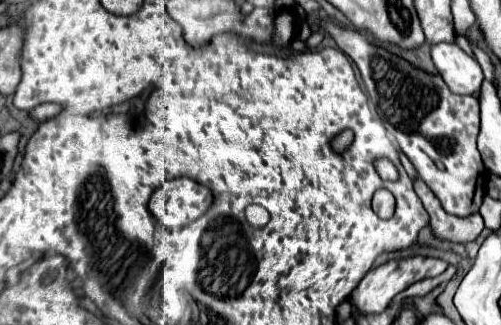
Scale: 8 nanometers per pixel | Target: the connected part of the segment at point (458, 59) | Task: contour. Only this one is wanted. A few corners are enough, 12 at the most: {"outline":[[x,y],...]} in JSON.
{"outline":[[434,44],[432,60],[454,94],[474,94],[482,68],[460,46]]}

